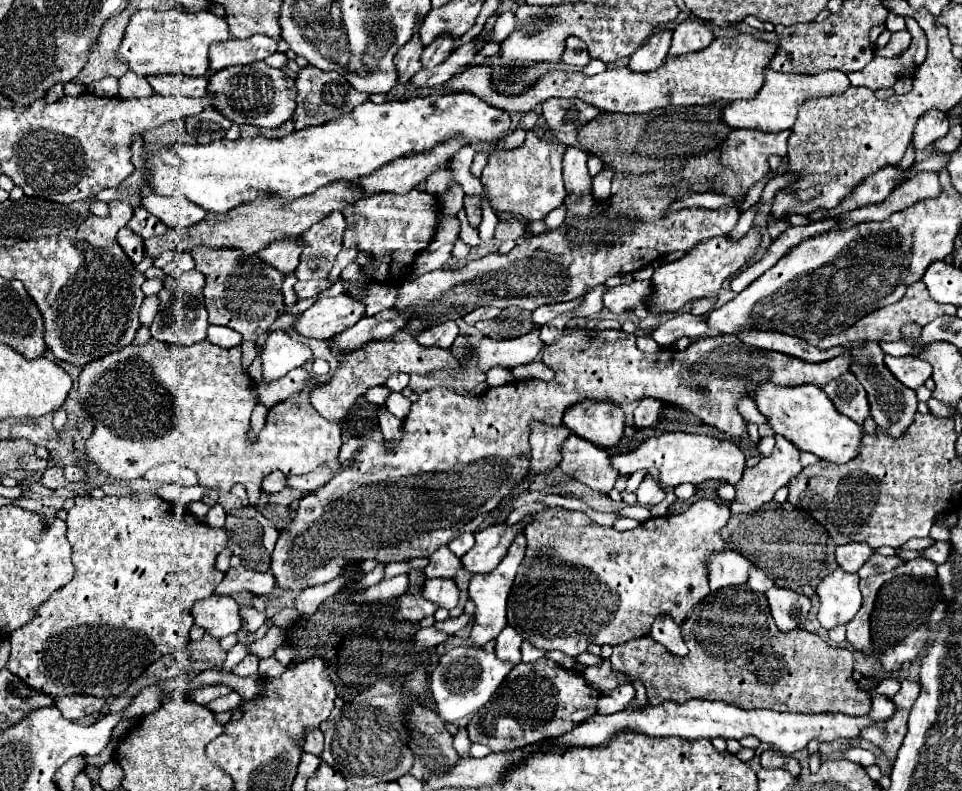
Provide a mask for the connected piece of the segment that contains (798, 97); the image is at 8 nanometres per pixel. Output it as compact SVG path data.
M766 68L764 74L766 84L762 86L762 90L754 100L736 100L724 110L724 122L728 122L730 128L756 128L762 132L792 130L798 110L806 100L820 96L836 96L840 92L846 92L850 86L850 80L844 72L820 72L816 76L804 76L804 74L780 74Z

